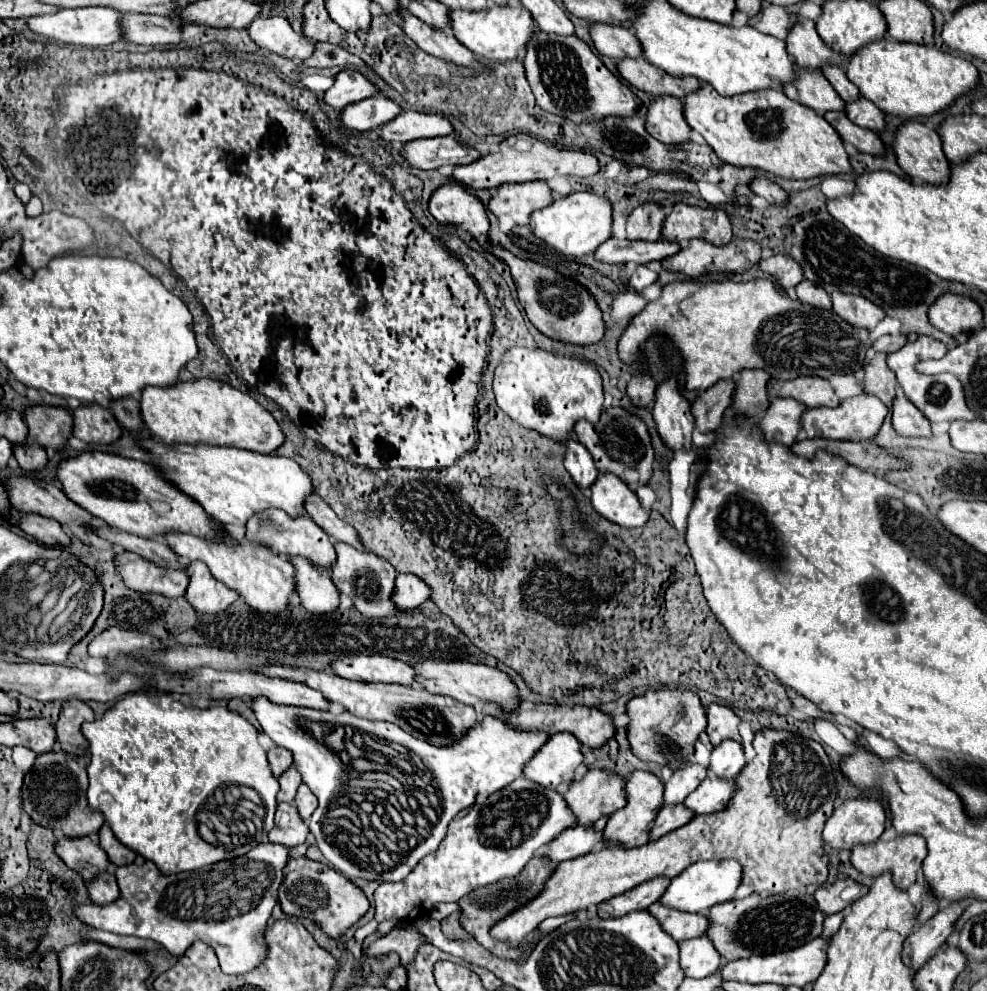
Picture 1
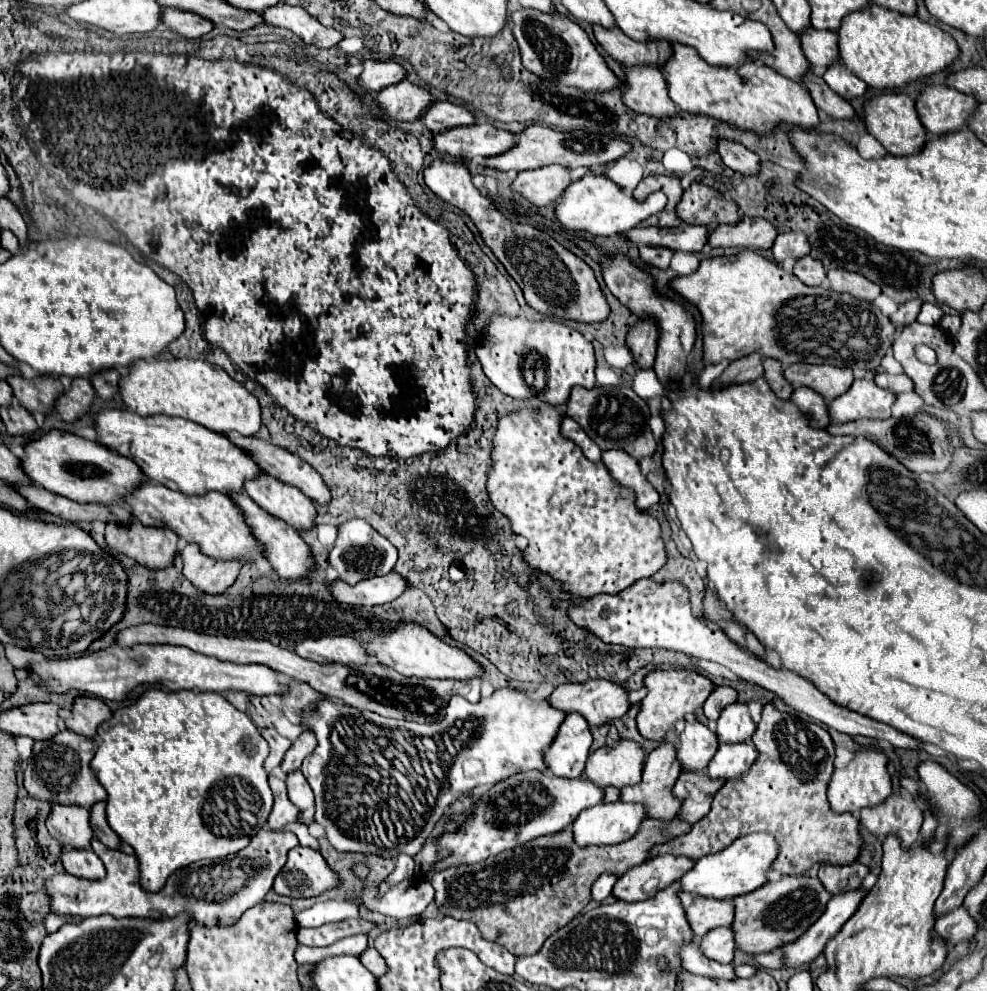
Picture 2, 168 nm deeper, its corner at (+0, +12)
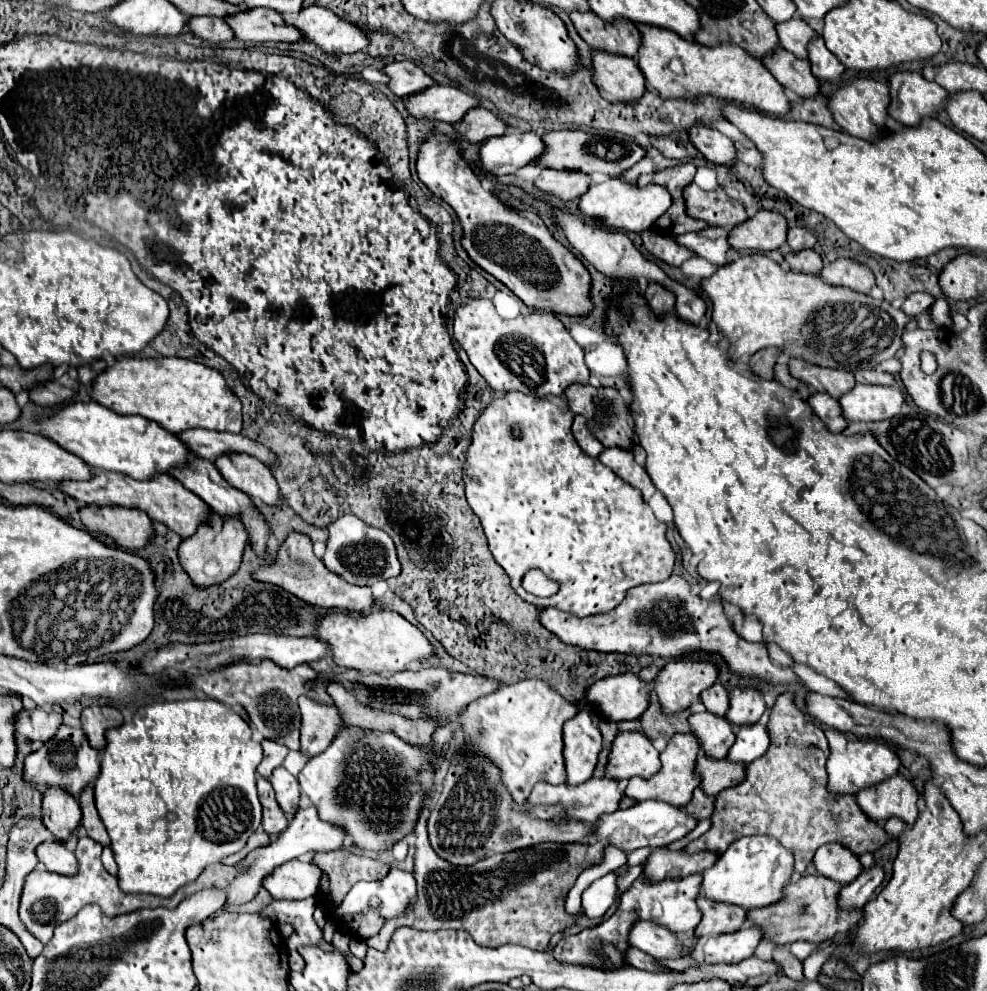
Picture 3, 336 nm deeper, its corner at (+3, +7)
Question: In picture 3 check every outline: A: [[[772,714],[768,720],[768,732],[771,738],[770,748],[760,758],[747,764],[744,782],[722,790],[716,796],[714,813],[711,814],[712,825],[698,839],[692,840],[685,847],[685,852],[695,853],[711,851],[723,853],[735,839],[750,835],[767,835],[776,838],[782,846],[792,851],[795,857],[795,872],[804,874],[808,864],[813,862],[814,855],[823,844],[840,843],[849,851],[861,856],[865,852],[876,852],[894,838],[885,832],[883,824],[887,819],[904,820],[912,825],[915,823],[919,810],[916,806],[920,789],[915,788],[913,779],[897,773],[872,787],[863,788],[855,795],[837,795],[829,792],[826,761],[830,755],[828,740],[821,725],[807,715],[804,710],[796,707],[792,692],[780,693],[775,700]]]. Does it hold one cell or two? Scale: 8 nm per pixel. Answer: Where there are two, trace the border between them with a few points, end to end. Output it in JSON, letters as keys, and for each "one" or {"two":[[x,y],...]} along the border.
{"A":{"two":[[855,795],[854,797],[859,807],[872,819],[882,824]]}}

